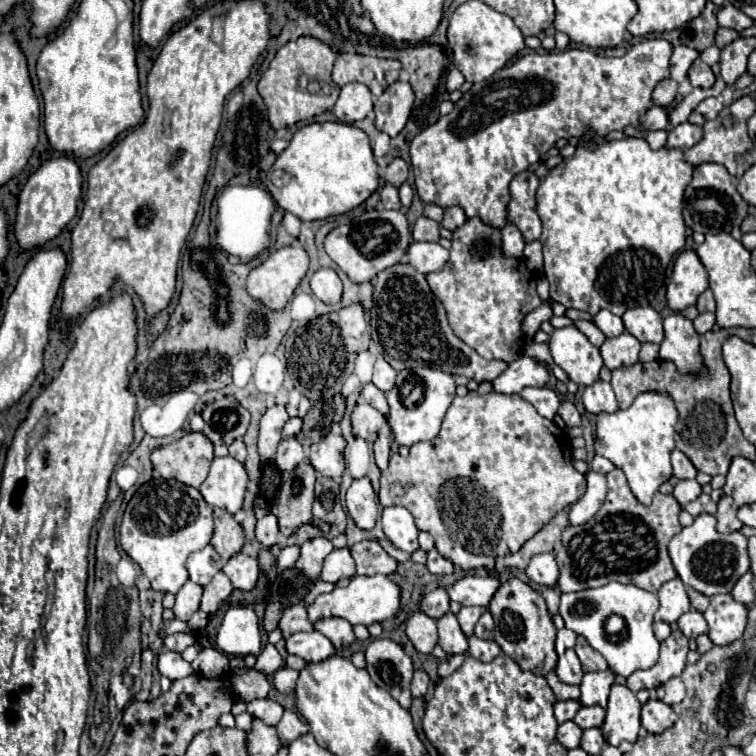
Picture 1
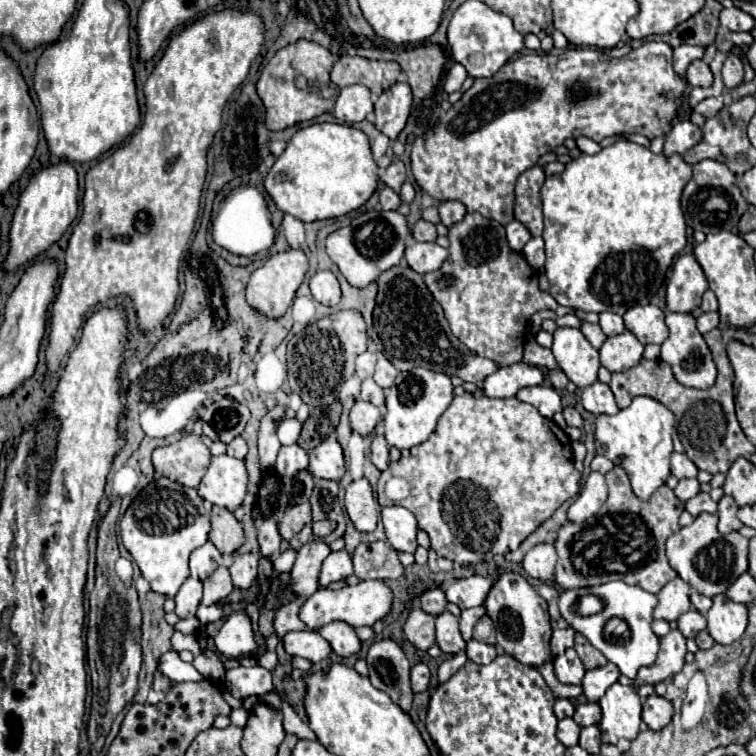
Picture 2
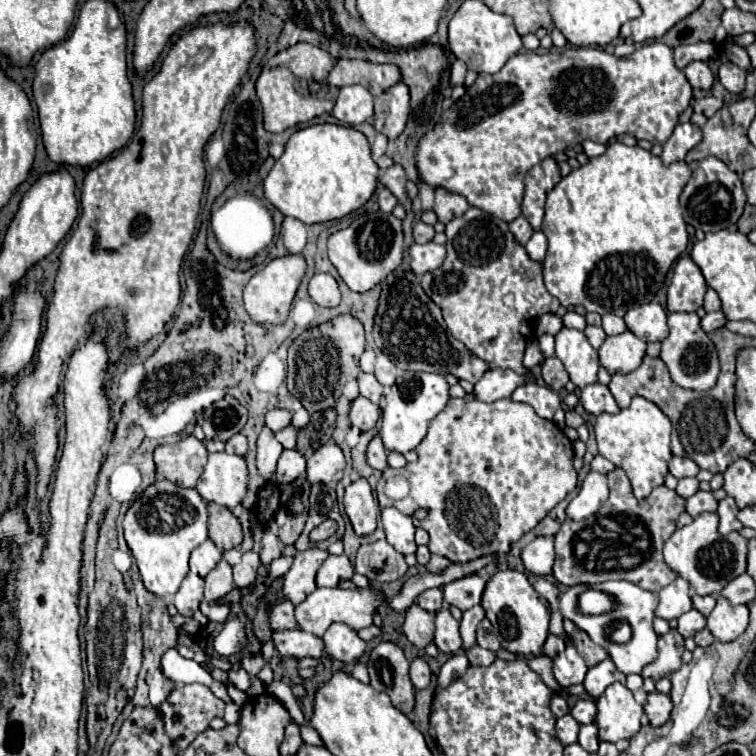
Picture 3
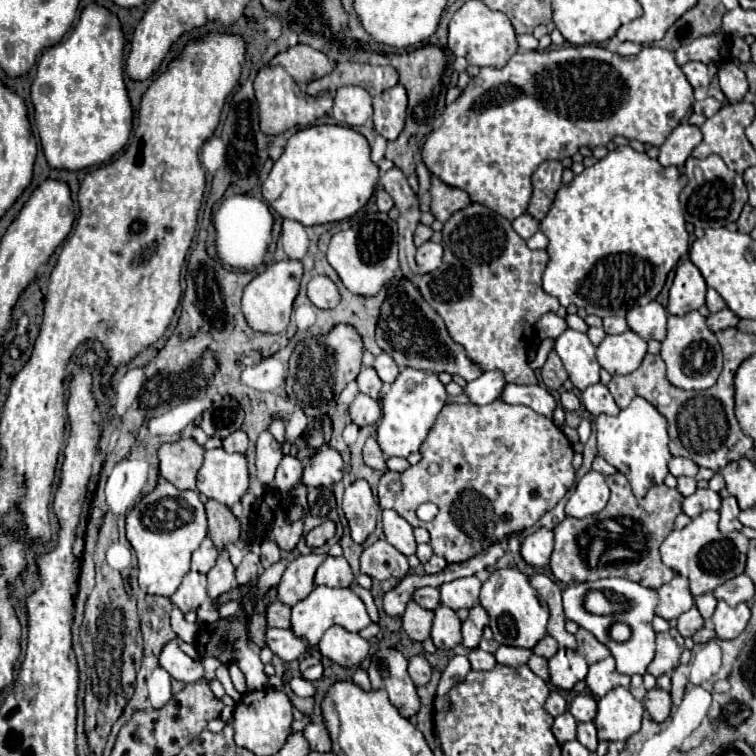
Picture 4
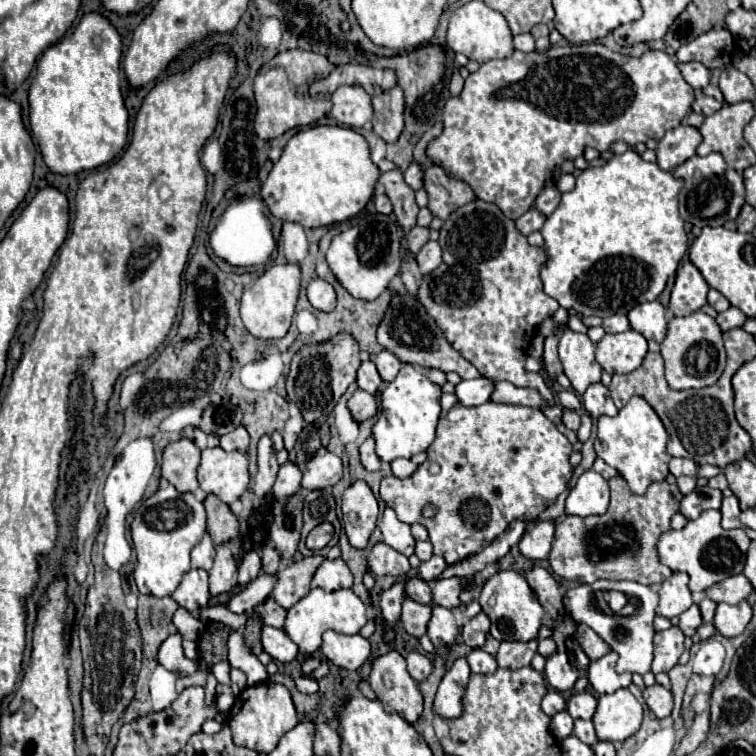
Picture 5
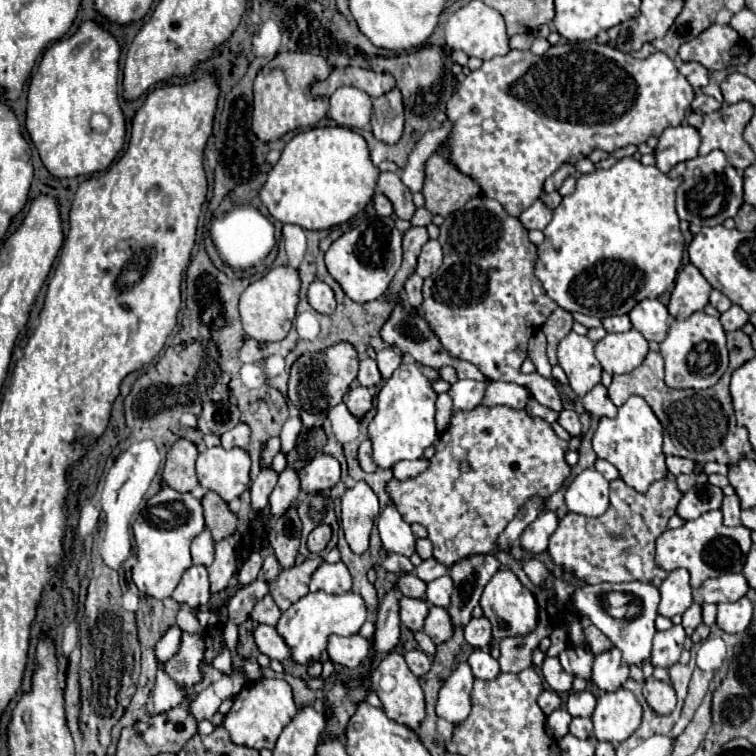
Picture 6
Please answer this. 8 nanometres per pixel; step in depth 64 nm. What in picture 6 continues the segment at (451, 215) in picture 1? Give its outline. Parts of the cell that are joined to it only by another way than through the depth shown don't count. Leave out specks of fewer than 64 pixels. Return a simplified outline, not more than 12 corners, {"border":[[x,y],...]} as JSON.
{"border":[[448,152],[426,162],[426,208],[446,218],[480,196]]}

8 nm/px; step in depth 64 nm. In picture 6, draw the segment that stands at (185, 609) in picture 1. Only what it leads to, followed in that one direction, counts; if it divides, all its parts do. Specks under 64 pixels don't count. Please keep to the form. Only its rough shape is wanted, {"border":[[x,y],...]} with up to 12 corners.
{"border":[[190,566],[172,598],[190,608],[210,600],[208,572]]}

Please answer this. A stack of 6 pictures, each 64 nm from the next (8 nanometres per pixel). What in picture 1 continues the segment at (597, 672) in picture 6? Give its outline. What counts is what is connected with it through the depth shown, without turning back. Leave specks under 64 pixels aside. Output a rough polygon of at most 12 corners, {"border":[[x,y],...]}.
{"border":[[612,670],[584,674],[582,706],[606,708]]}

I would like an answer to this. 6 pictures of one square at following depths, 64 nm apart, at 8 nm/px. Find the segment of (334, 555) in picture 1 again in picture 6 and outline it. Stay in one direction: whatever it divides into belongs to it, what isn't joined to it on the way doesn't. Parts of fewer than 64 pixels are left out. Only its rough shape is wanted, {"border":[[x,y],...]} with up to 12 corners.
{"border":[[344,562],[320,564],[310,592],[342,594],[352,590]]}

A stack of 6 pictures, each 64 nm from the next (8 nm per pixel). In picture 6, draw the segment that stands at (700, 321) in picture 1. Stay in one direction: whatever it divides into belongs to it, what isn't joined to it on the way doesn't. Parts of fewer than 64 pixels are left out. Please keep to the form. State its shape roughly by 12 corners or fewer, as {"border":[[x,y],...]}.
{"border":[[740,306],[720,314],[726,332],[738,330],[748,322]]}

